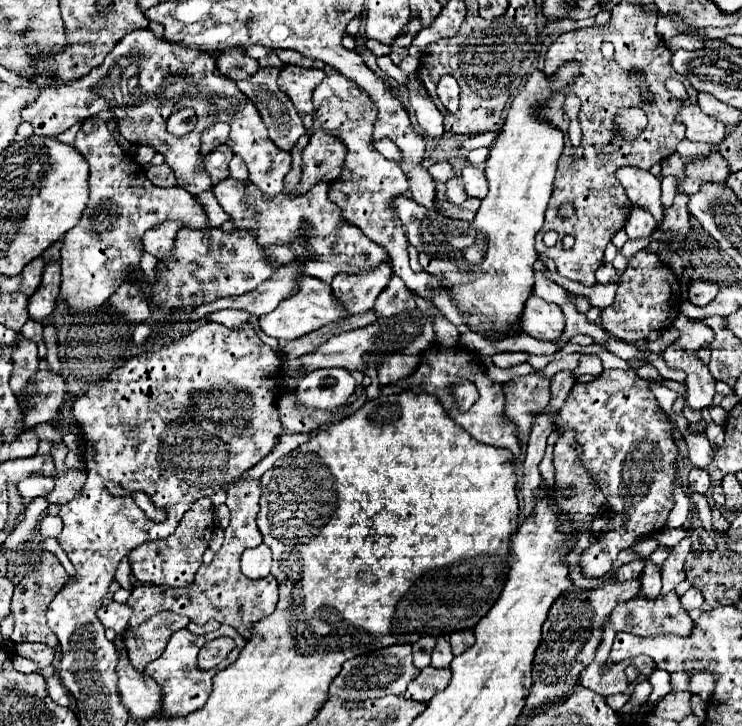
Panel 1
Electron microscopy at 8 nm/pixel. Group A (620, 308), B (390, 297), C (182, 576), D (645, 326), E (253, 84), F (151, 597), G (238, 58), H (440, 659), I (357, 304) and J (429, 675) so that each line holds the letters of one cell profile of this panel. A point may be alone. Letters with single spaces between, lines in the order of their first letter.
A D
B
C
E
F
G
H
I
J

